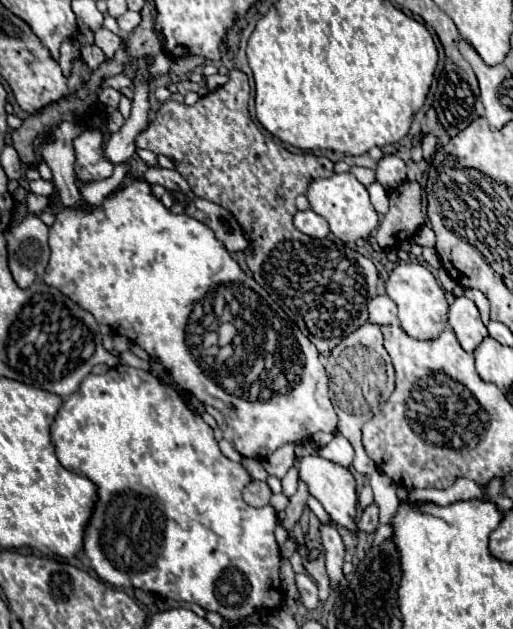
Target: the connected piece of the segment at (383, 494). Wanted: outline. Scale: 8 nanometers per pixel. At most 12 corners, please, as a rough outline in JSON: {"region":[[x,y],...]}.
{"region":[[378,472],[372,476],[380,524],[388,524],[400,502],[396,484]]}

